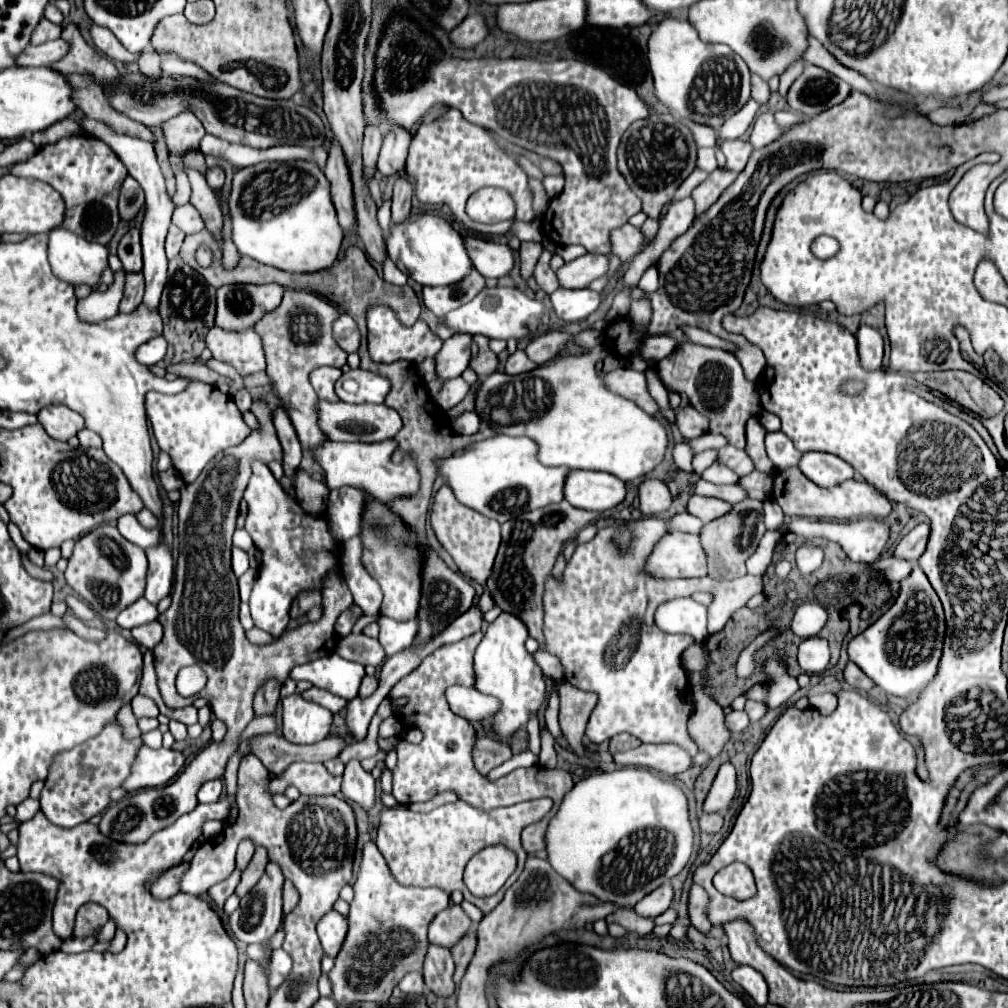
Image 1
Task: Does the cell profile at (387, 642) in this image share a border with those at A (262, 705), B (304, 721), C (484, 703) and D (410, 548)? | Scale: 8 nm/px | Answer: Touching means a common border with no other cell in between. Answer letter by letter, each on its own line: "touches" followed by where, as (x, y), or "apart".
A: apart
B: apart
C: apart
D: touches (395, 619)

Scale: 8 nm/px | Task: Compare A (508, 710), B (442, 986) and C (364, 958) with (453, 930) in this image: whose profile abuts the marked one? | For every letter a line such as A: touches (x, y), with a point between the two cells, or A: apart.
A: apart
B: touches (440, 945)
C: touches (432, 920)

